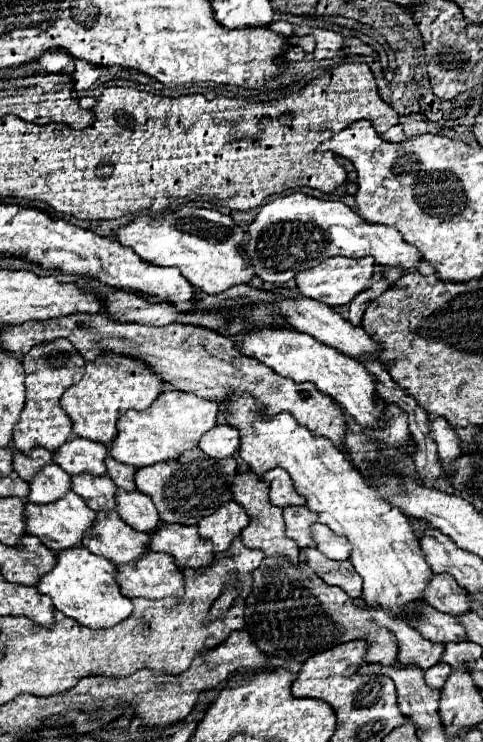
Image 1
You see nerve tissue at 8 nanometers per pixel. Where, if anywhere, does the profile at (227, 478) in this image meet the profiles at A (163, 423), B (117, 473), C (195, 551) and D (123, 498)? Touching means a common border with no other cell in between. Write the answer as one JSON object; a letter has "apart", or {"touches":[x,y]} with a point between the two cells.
{"A":{"touches":[168,459]},"B":{"touches":[133,479]},"C":{"touches":[179,523]},"D":{"touches":[151,501]}}

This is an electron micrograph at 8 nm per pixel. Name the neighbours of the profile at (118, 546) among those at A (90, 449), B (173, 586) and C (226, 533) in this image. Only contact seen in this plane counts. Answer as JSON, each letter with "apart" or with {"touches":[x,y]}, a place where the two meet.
{"A":"apart","B":{"touches":[133,560]},"C":"apart"}

